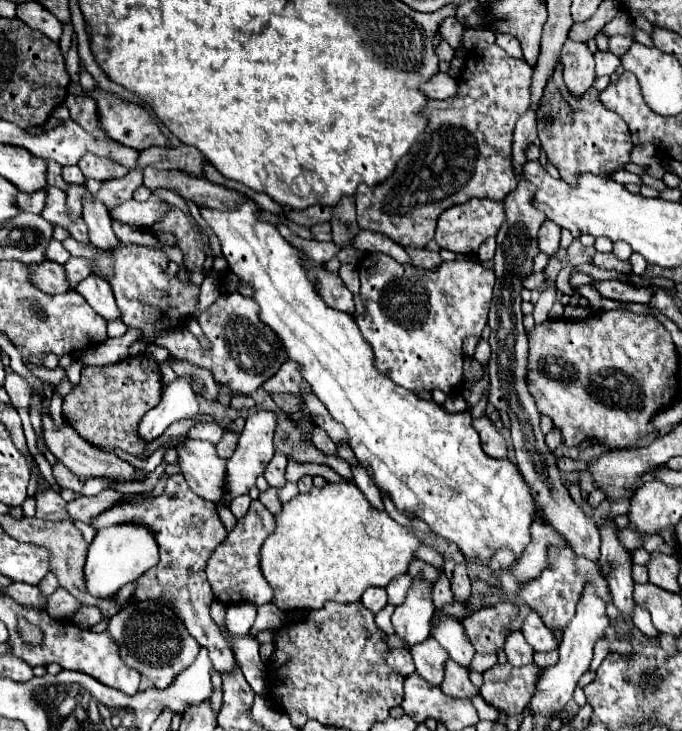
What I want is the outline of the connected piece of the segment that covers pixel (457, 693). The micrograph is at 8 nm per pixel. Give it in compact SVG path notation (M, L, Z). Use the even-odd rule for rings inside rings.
M451 658L445 662L445 680L441 684L441 690L453 698L471 698L479 692L469 680L469 670Z

